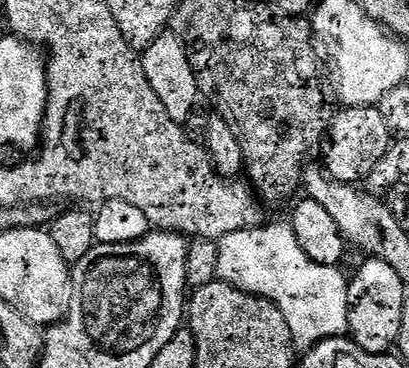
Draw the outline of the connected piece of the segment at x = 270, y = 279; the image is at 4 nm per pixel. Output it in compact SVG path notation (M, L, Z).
M286 222L269 223L229 233L218 239L216 276L246 295L255 295L258 299L270 301L285 321L292 348L310 349L318 343L324 343L326 339L336 338L345 327L345 292L349 282L348 276L343 276L339 267L326 267L309 261L309 257L305 257L305 253L297 245L293 229Z

